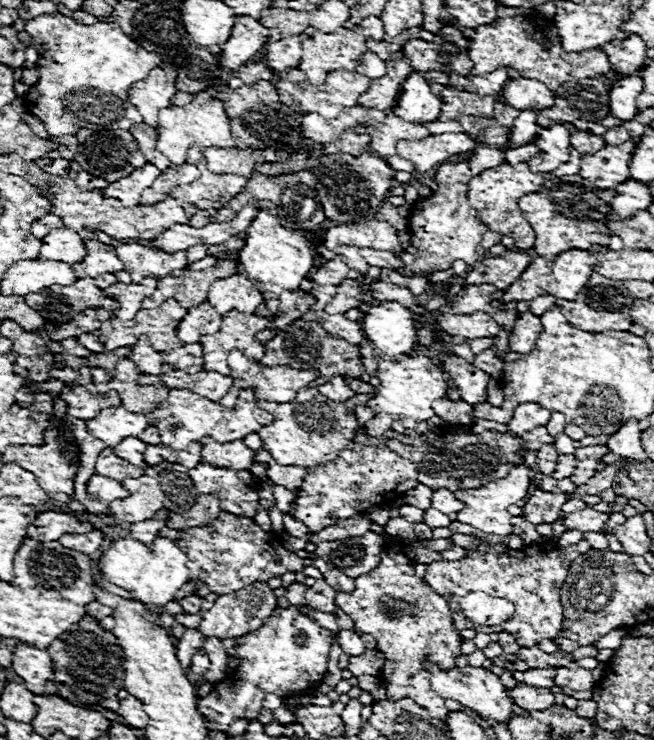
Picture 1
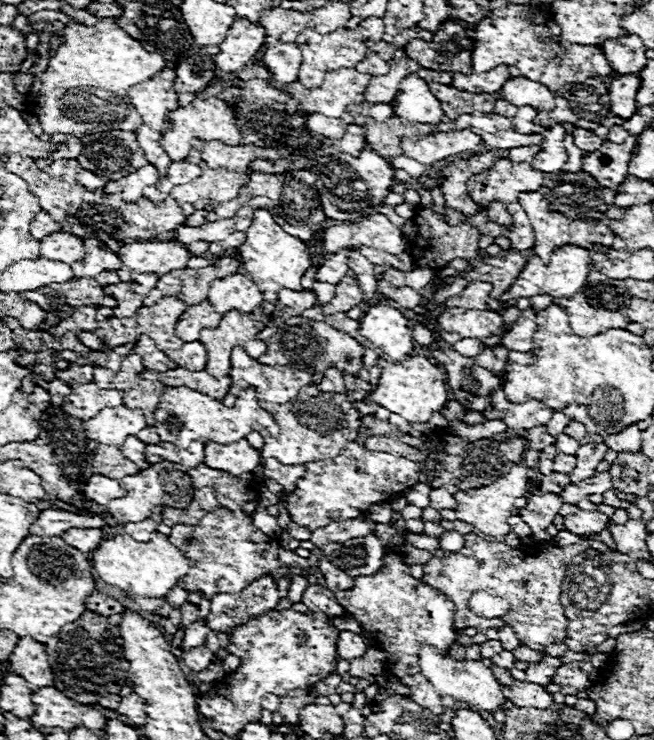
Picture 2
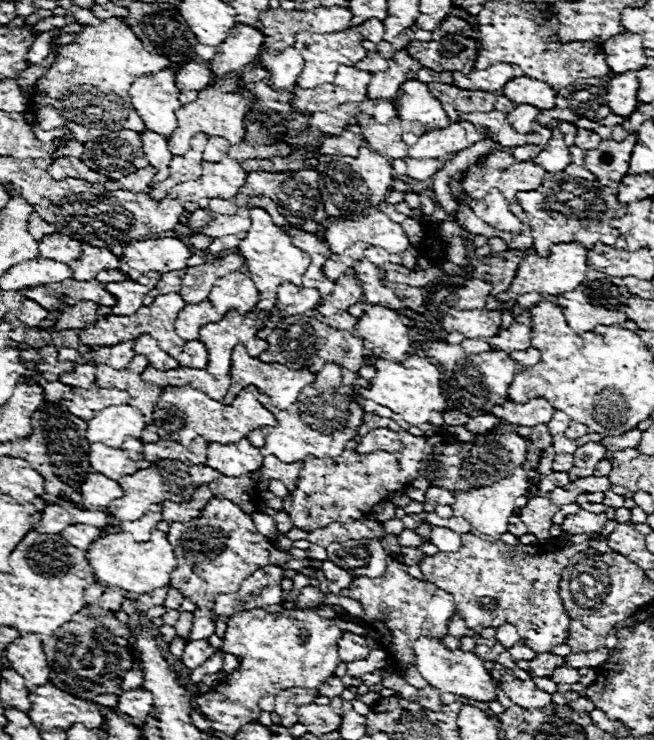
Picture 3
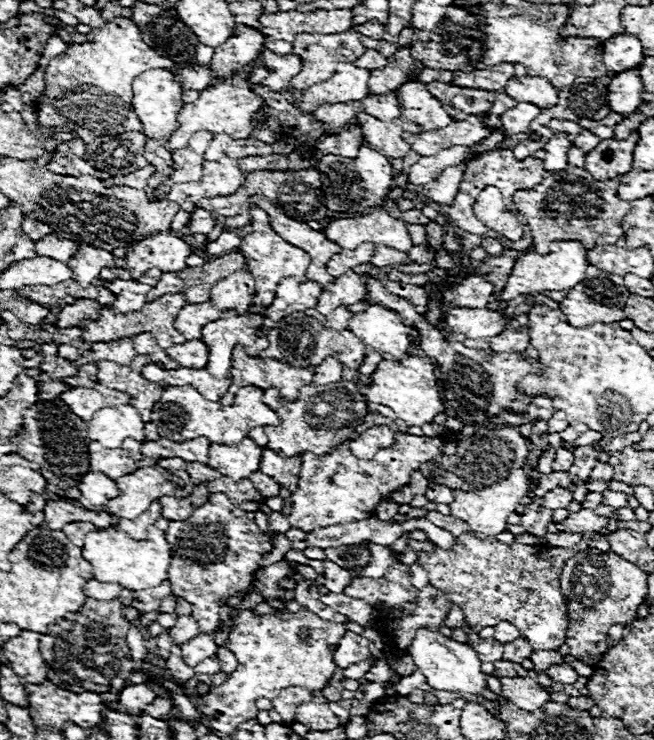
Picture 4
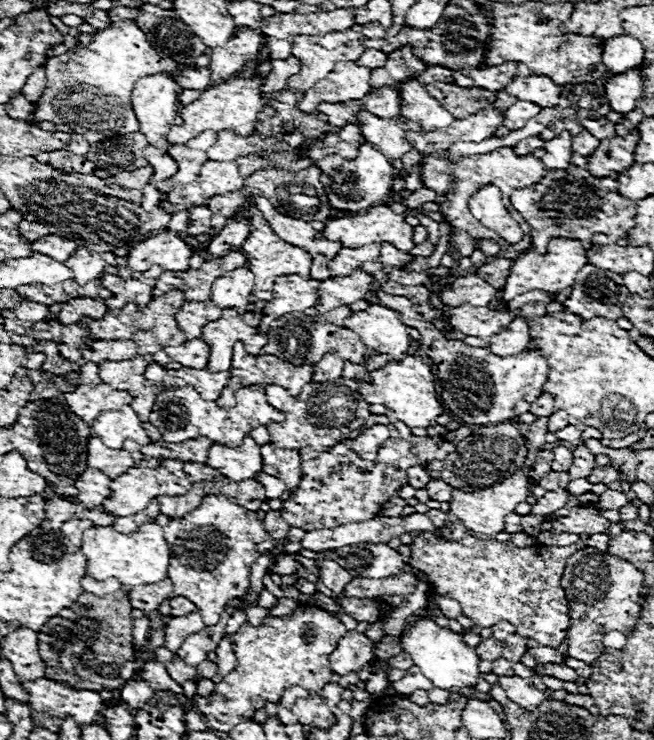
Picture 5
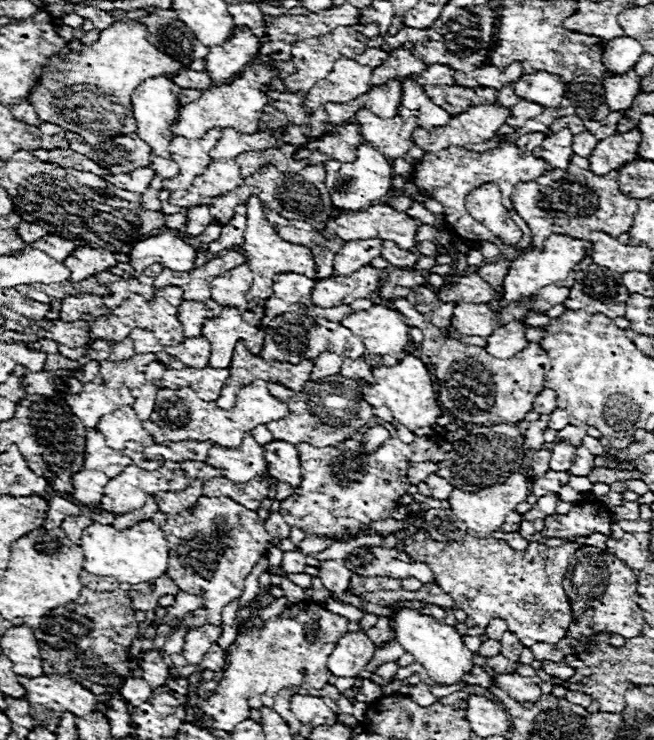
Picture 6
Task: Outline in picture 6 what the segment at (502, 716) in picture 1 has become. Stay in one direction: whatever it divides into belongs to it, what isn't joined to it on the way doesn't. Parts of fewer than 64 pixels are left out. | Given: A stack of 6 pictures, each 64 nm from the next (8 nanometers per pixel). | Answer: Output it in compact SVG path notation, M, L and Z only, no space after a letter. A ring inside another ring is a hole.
M394 604L392 610L394 610L392 618L396 620L396 640L408 654L414 656L414 660L426 670L426 674L442 686L462 682L460 678L468 674L474 666L472 662L474 654L464 646L462 636L456 632L456 628L440 624L432 616L424 616L414 608L400 608L398 604Z

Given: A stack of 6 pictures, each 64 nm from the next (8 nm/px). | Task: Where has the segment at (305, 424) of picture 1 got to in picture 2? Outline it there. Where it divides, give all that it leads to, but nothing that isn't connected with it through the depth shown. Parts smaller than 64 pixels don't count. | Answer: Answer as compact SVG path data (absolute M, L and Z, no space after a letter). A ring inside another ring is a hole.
M316 386L302 388L302 392L298 392L290 404L260 404L274 416L278 424L278 436L270 436L266 428L260 430L266 442L262 448L262 458L272 456L282 464L308 464L312 460L336 458L348 442L356 440L362 418L348 402L346 394L324 394Z

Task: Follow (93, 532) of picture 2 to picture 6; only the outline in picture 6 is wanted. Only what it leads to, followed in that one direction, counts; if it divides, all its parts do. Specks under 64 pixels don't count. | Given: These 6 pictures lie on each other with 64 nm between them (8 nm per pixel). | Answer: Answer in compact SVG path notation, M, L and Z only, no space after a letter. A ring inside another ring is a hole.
M68 516L64 522L62 522L62 528L64 532L74 540L74 544L80 544L80 534L82 530L90 524L90 518L84 518L84 516Z

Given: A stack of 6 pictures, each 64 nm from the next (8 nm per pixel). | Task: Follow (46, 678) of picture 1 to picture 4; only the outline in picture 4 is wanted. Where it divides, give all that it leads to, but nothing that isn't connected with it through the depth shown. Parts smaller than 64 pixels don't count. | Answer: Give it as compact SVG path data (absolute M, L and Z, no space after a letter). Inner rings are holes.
M22 630L20 636L10 638L2 646L4 658L10 662L12 670L18 672L24 684L42 684L48 676L46 660L40 654L40 634Z

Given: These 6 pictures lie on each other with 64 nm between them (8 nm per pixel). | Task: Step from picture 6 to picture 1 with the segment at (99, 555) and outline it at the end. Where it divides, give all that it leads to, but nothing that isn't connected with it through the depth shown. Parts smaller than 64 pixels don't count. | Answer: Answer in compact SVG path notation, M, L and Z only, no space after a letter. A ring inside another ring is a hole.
M158 536L152 546L146 546L134 538L122 538L108 546L108 550L100 556L100 570L102 574L116 586L134 594L134 598L142 600L144 604L166 606L174 602L176 592L190 580L188 556L170 540Z

